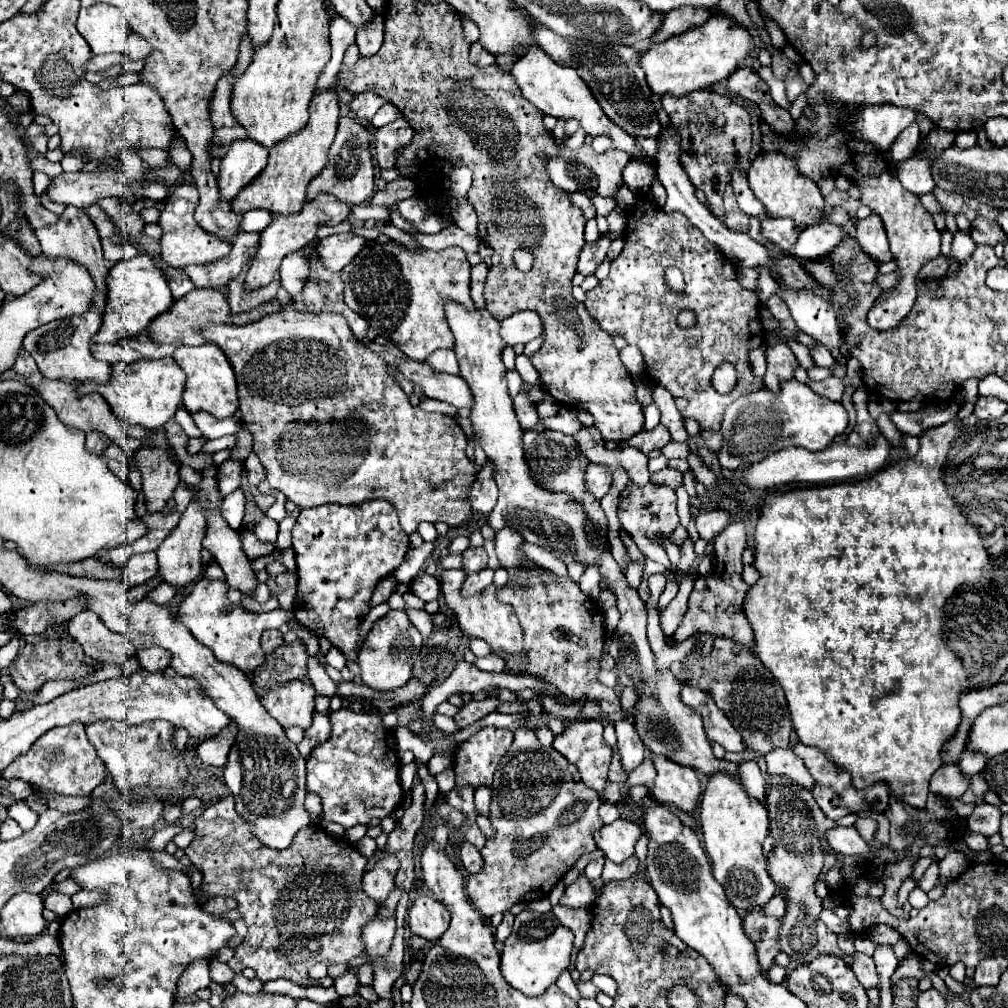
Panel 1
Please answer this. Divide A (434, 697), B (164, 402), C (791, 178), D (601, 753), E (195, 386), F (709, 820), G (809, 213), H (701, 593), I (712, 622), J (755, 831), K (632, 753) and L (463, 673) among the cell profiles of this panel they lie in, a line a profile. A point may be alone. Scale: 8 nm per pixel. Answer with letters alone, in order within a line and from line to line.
A L
B
C G
D
E
F J
H I
K

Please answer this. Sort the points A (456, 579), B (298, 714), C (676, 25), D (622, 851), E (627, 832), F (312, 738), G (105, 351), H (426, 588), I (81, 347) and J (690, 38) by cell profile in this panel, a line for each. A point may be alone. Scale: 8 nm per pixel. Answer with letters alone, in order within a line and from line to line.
A
B
C
D E
F
G
H
I
J

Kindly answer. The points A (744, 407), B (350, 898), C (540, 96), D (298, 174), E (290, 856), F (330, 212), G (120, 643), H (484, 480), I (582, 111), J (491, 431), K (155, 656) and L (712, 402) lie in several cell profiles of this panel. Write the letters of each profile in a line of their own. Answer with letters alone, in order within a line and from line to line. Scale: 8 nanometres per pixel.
A
B E
C I
D
F
G
H
J
K
L

